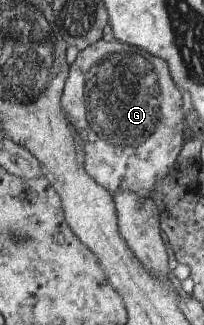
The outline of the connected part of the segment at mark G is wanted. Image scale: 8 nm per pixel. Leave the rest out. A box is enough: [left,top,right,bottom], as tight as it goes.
[64,38,188,197]

